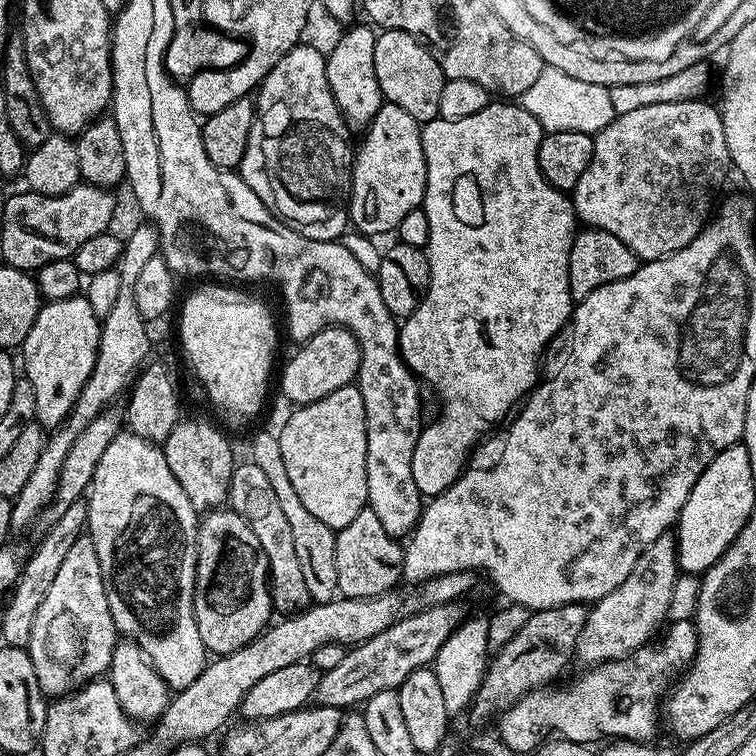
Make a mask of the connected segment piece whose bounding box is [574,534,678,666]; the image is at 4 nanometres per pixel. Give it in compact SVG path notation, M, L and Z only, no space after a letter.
M668 534L659 536L642 553L638 562L634 562L634 570L626 582L622 582L618 590L610 590L606 598L597 600L588 608L586 626L582 626L582 634L574 649L575 655L581 656L588 666L606 665L610 660L622 660L645 647L657 635L656 627L665 623L677 577L676 541Z

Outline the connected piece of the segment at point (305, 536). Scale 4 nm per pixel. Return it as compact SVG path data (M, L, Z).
M260 432L252 440L251 463L257 464L270 481L270 490L274 490L275 497L283 511L286 523L290 525L290 531L294 538L294 550L298 553L298 563L302 566L303 581L306 582L306 590L310 590L310 598L317 604L328 603L338 596L338 566L334 566L334 546L336 545L336 532L326 526L324 522L318 522L314 514L302 506L290 478L286 475L286 466L282 466L282 446L279 435L273 432Z

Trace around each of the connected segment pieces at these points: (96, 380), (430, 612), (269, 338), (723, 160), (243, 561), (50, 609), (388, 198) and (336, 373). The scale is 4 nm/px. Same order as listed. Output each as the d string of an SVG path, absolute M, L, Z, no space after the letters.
M144 222L141 225L141 228L136 228L129 234L128 240L126 236L120 249L118 298L115 299L114 306L110 306L110 314L102 318L94 370L90 370L90 378L86 378L86 386L82 386L82 394L78 394L63 424L45 439L42 458L38 458L38 466L34 466L34 474L30 474L26 486L22 486L22 490L12 500L13 529L26 527L43 508L45 511L51 505L52 498L56 495L56 483L58 474L62 470L62 462L66 462L66 454L70 454L78 436L86 430L86 426L94 422L94 418L98 418L101 412L111 405L108 404L111 400L118 399L120 395L121 399L125 395L126 389L133 383L134 377L145 361L149 359L147 358L149 325L142 318L142 314L138 314L138 306L134 303L134 282L138 282L138 273L145 268L146 262L150 262L150 258L154 258L159 253L161 235L151 223Z
M455 603L436 605L416 616L399 620L384 633L376 634L345 651L342 662L338 662L334 670L321 675L315 703L325 708L348 710L363 705L379 691L399 689L410 673L427 668L435 661L442 642L446 642L458 623L456 607Z
M220 282L212 283L216 284L196 288L185 298L180 308L180 344L201 386L218 407L236 416L256 416L268 392L268 375L272 372L272 355L276 352L276 320L258 297L236 288L223 288Z
M695 98L641 106L630 113L616 115L610 126L595 133L590 166L586 166L586 174L578 178L578 186L570 193L579 223L614 234L614 238L634 250L641 262L661 260L694 242L709 223L712 192L718 191L728 172L733 171L720 111L704 100Z
M208 510L199 517L192 610L205 649L217 657L253 641L273 619L268 563L260 553L258 538L254 538L250 526L234 511Z
M81 534L70 546L50 590L46 590L28 639L26 651L34 662L41 692L45 697L56 698L65 690L75 690L89 680L103 677L111 669L117 643L118 633L102 582L102 566L98 566L98 550L94 550L91 536Z
M386 102L363 129L360 148L358 144L352 158L351 191L346 197L348 219L357 233L369 238L377 238L383 232L395 233L402 218L423 205L428 167L422 150L421 127L402 106Z
M328 327L314 334L288 360L280 376L280 388L292 406L303 406L326 398L339 388L349 387L357 379L360 370L360 347L346 328Z

